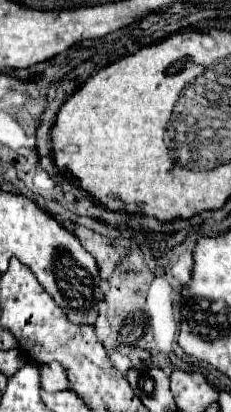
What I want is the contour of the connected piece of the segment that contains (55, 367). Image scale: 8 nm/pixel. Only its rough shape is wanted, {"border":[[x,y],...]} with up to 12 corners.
{"border":[[32,362],[46,392],[68,388],[66,368],[58,362]]}

